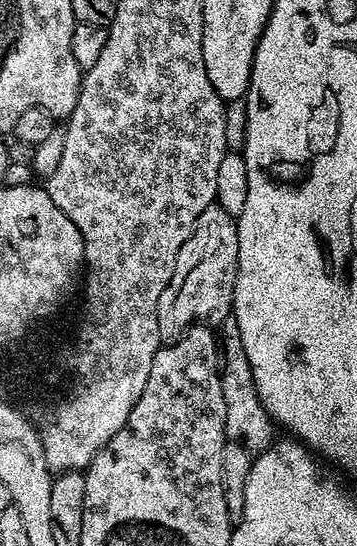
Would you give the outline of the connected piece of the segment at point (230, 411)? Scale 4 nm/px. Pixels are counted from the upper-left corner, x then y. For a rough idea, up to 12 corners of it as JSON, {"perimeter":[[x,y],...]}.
{"perimeter":[[234,318],[221,327],[229,441],[258,455],[273,422],[257,395]]}

